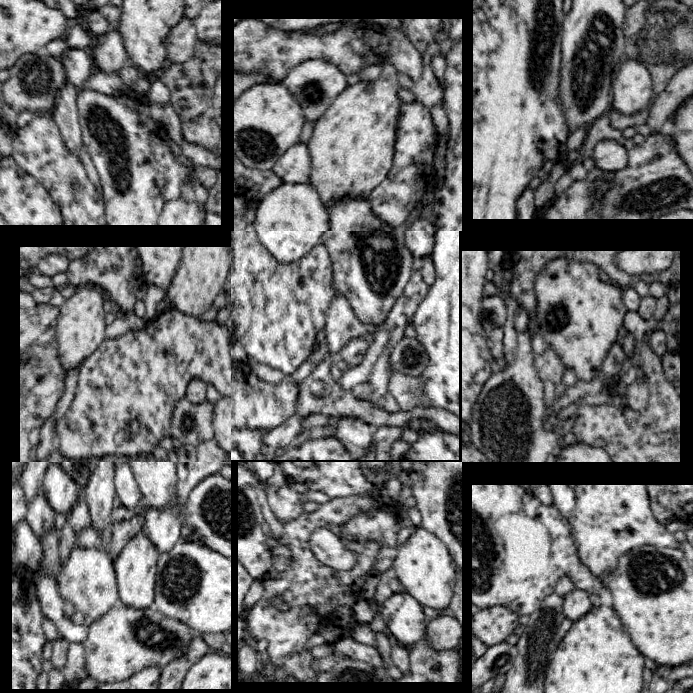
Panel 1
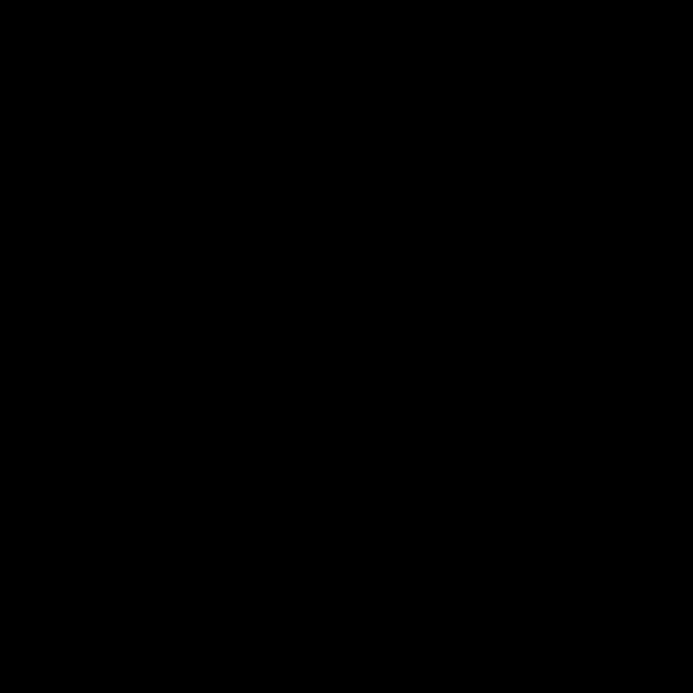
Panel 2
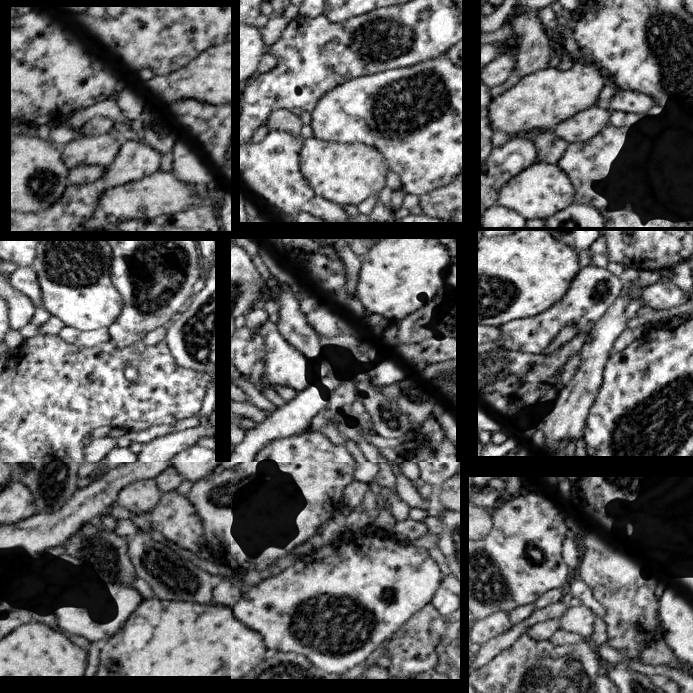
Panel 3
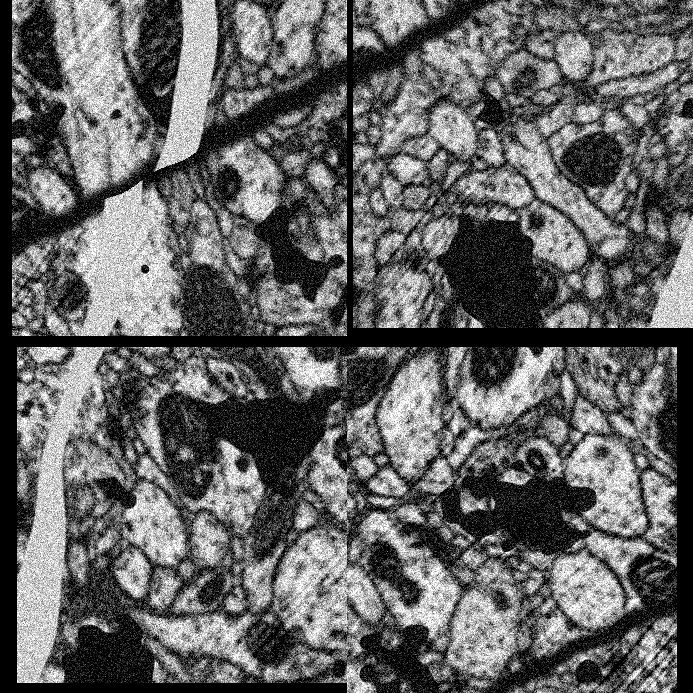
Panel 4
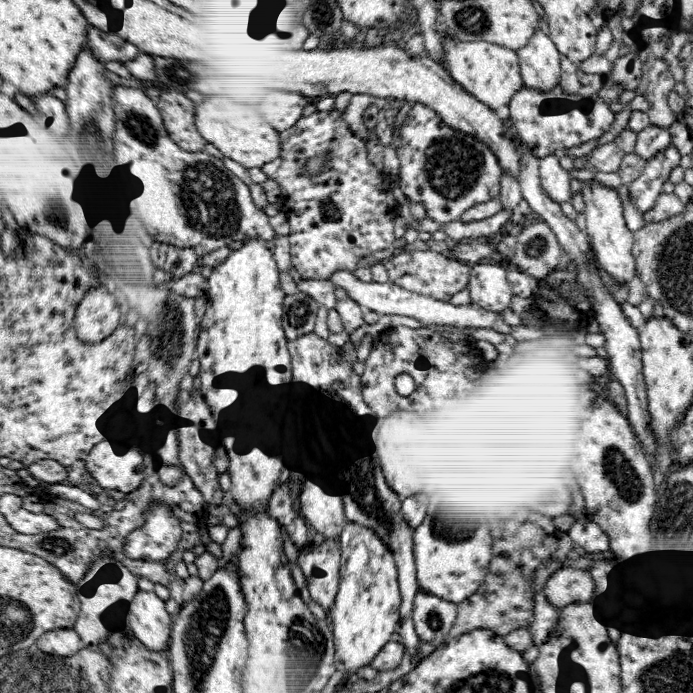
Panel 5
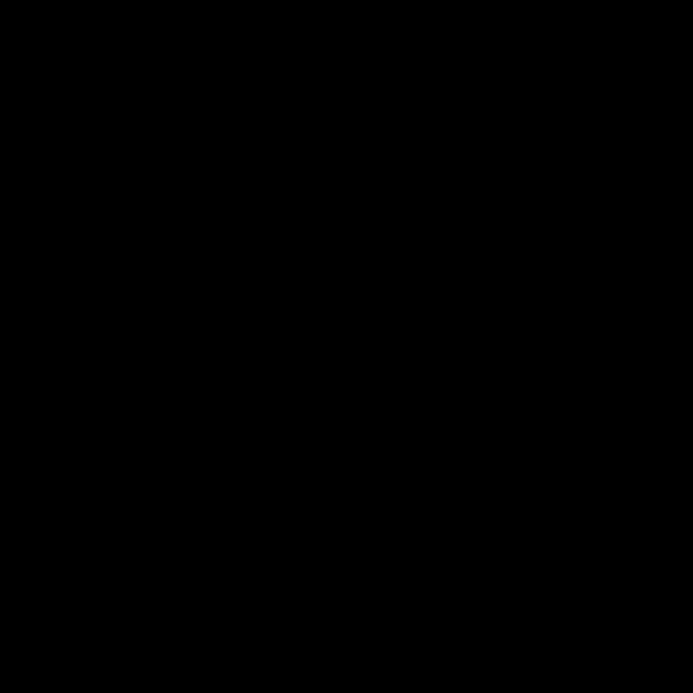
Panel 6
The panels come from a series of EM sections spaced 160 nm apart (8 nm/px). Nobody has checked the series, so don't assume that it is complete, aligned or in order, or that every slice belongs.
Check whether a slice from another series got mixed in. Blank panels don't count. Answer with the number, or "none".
none

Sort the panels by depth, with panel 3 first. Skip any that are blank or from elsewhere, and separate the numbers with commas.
3, 1, 4, 5

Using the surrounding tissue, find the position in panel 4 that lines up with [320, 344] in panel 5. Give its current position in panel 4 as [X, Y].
[33, 281]

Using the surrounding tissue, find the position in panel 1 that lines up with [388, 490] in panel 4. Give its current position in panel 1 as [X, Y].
[113, 46]

